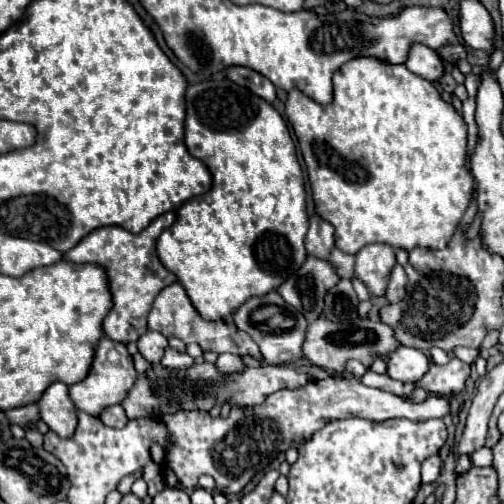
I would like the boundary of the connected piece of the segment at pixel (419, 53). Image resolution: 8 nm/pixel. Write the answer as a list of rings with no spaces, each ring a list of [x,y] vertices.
[[[412,45],[406,67],[430,83],[436,83],[444,75],[444,65],[440,57],[424,45]]]

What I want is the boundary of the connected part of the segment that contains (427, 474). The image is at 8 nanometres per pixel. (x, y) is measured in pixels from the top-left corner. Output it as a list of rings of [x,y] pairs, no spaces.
[[[432,455],[422,463],[422,483],[434,483],[440,477],[440,467],[442,467],[442,459],[440,455]]]

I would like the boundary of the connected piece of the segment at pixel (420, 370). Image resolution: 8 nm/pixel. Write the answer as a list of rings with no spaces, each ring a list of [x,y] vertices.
[[[398,347],[388,359],[388,375],[398,381],[420,381],[430,369],[424,351],[414,347]]]

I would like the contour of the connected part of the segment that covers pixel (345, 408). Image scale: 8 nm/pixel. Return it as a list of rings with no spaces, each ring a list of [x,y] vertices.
[[[330,377],[324,381],[310,381],[304,387],[298,389],[280,389],[266,397],[264,403],[252,405],[252,407],[232,407],[228,417],[210,417],[208,411],[176,411],[176,413],[164,413],[162,423],[168,429],[168,443],[166,443],[166,465],[176,473],[178,483],[184,489],[194,489],[198,485],[200,475],[210,475],[216,481],[216,489],[224,495],[228,493],[240,493],[256,473],[266,469],[280,453],[284,453],[288,447],[300,447],[306,441],[312,439],[314,431],[322,429],[328,421],[334,419],[352,419],[362,417],[370,421],[386,421],[394,417],[406,417],[412,421],[420,419],[442,419],[450,413],[448,399],[440,395],[428,395],[424,403],[410,403],[398,395],[392,395],[388,391],[372,389],[360,383],[356,377]]]

